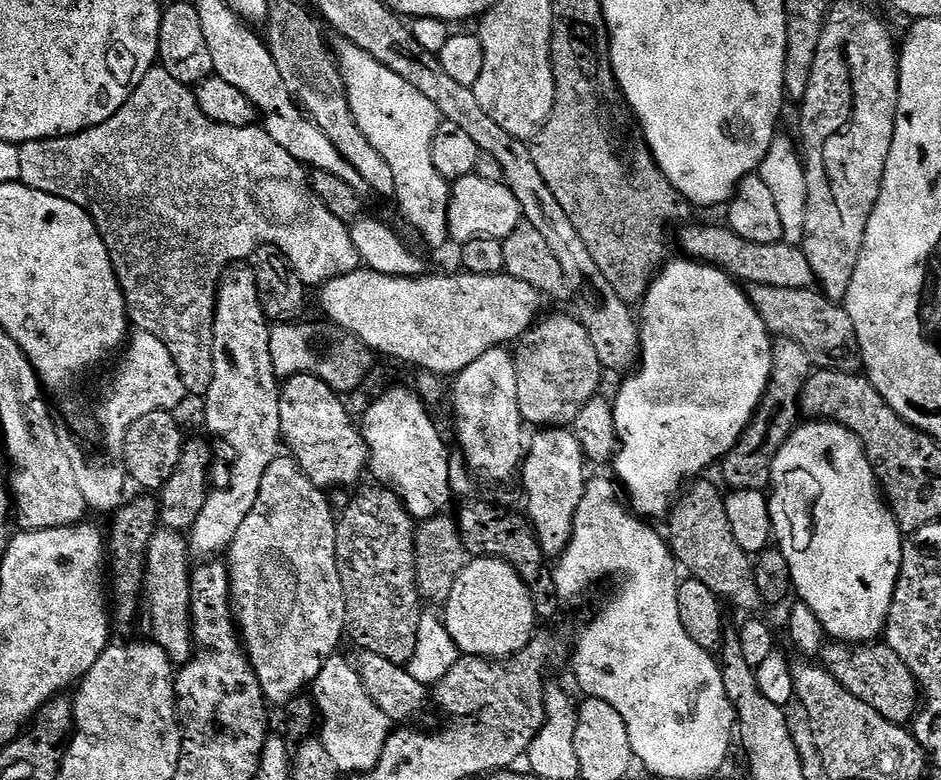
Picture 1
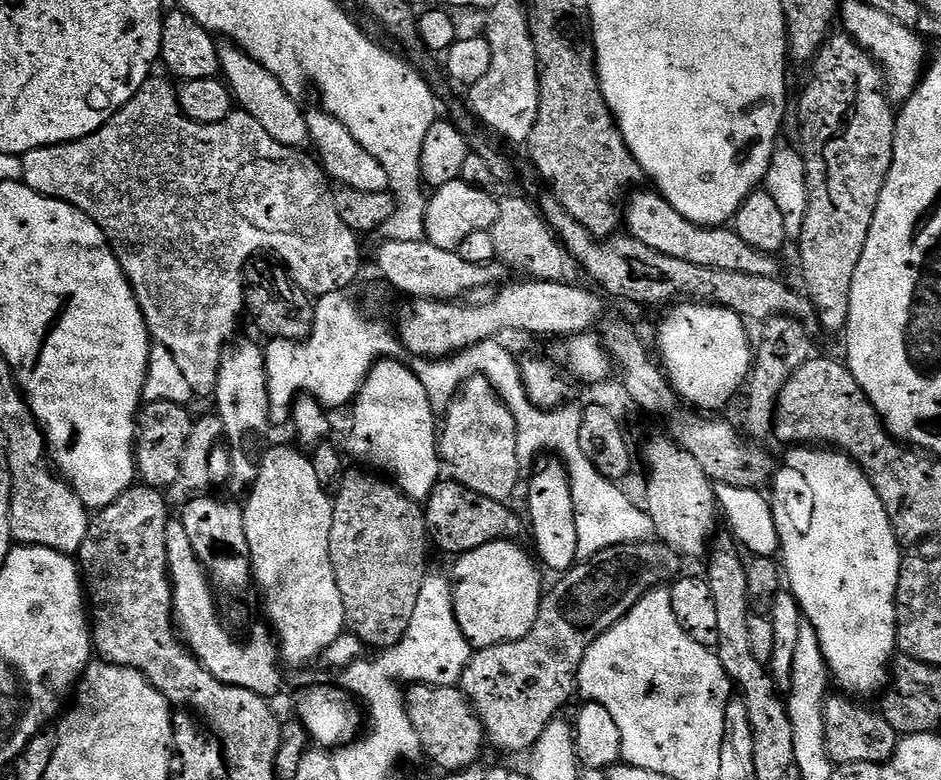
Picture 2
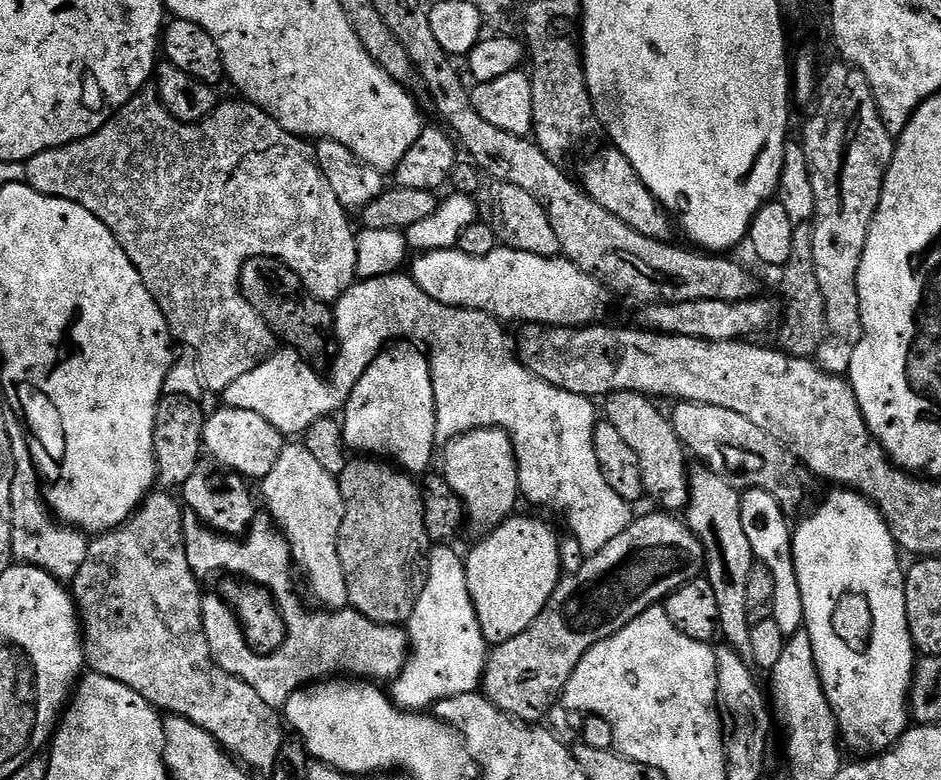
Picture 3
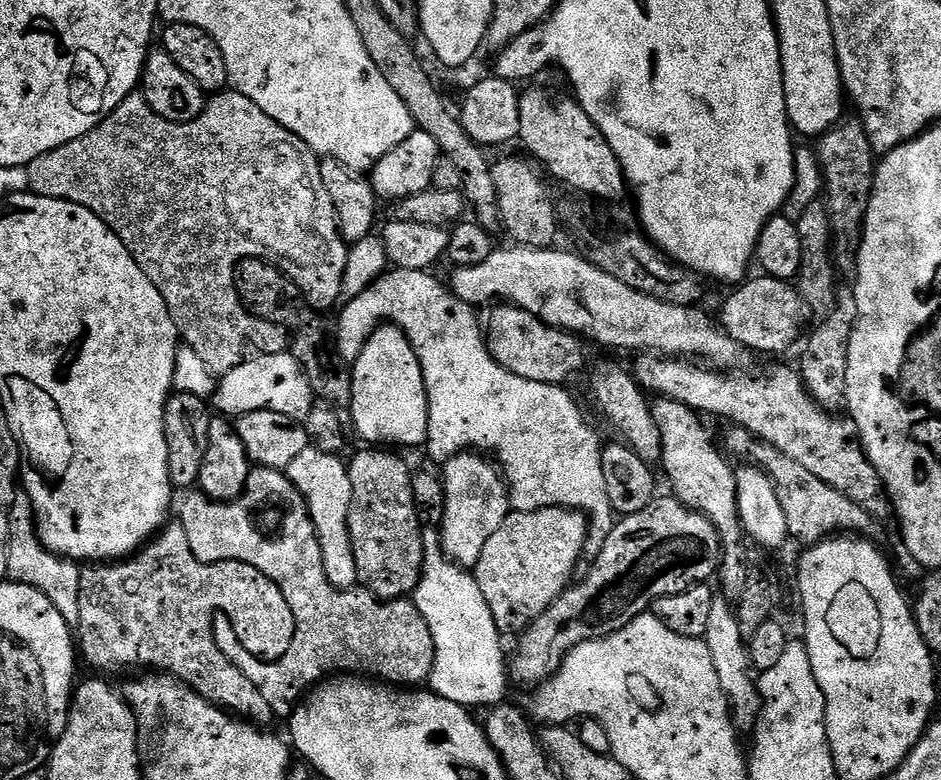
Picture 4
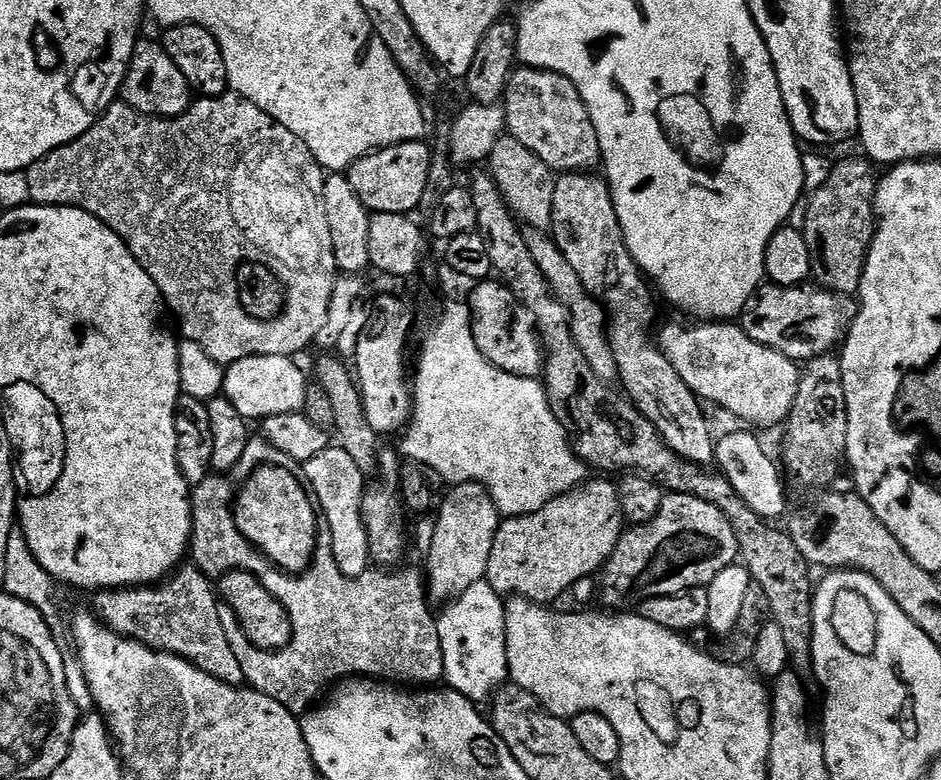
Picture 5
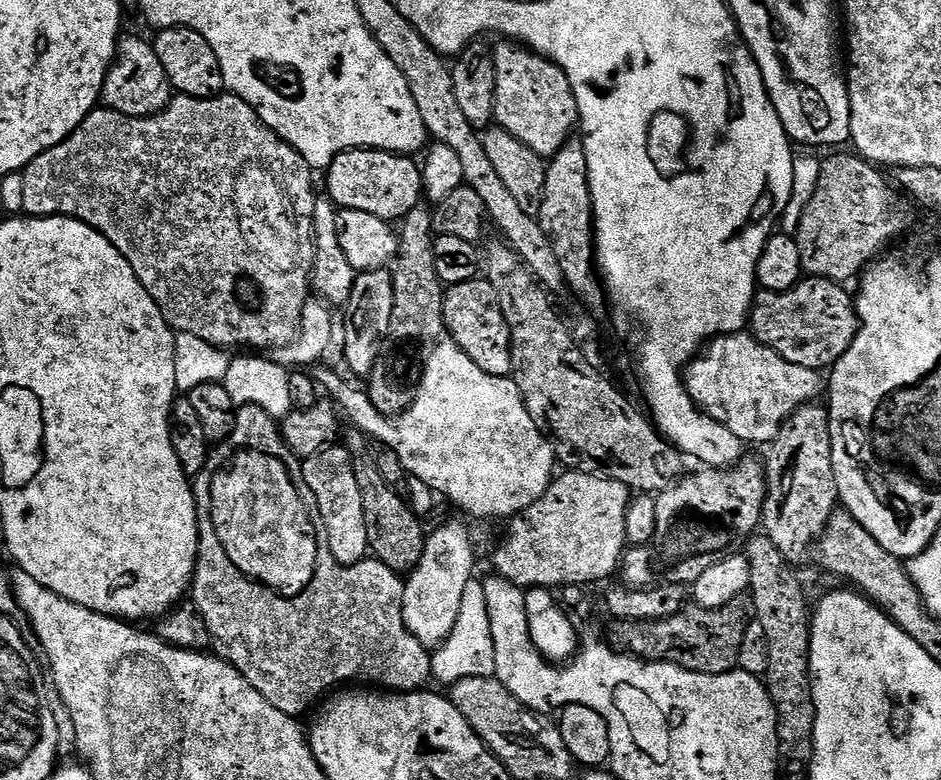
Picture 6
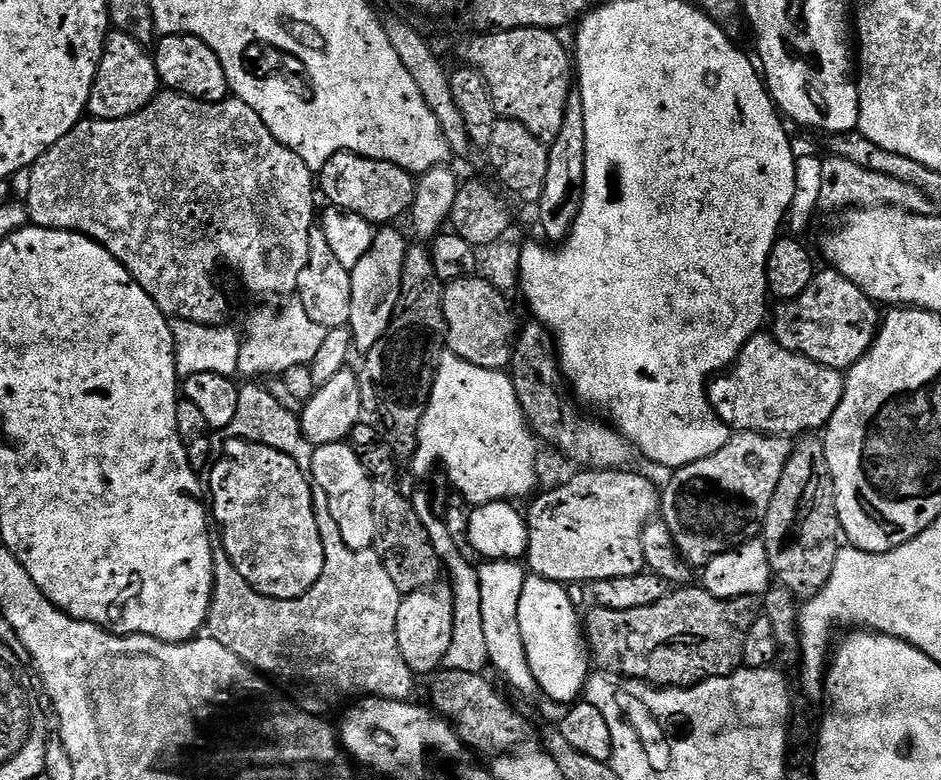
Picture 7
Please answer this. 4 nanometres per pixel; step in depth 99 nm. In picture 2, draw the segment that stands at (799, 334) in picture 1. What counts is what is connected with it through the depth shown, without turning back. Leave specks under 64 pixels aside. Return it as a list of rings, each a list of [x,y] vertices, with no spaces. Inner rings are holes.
[[[548,194],[544,201],[539,201],[538,207],[569,257],[575,263],[577,261],[606,293],[621,296],[621,301],[647,306],[695,298],[700,302],[730,308],[748,322],[767,322],[775,316],[795,316],[797,320],[805,322],[813,319],[812,301],[807,295],[800,293],[799,296],[794,289],[787,288],[783,279],[774,276],[758,278],[758,274],[738,274],[731,270],[710,270],[710,266],[694,266],[690,262],[682,262],[682,258],[658,254],[658,250],[642,246],[642,242],[627,234],[617,234],[604,241],[596,239],[552,194]]]

